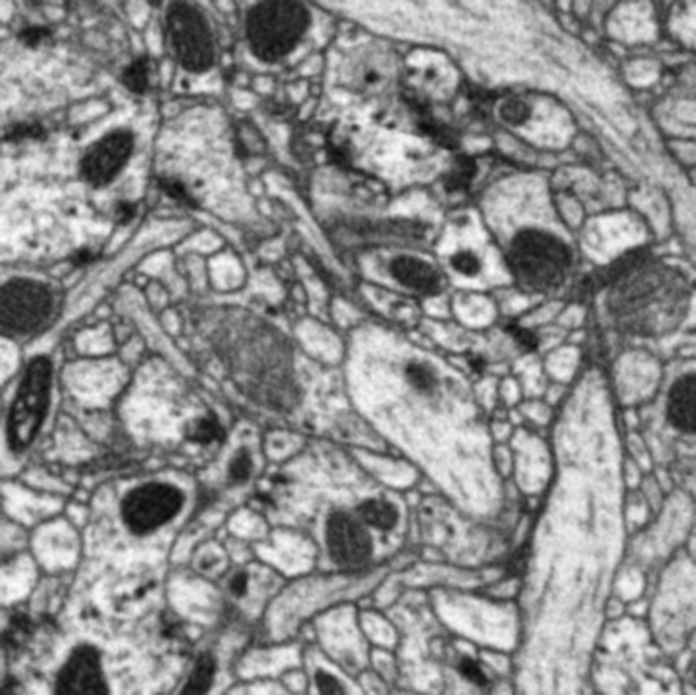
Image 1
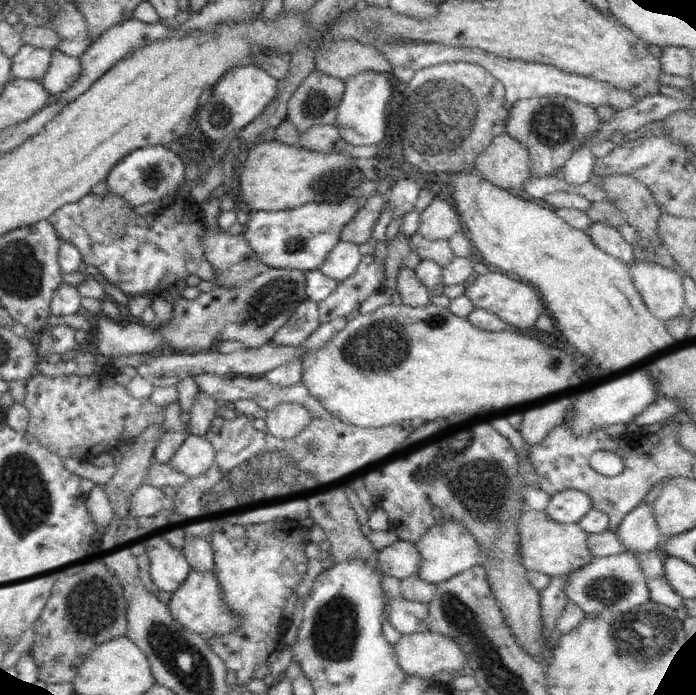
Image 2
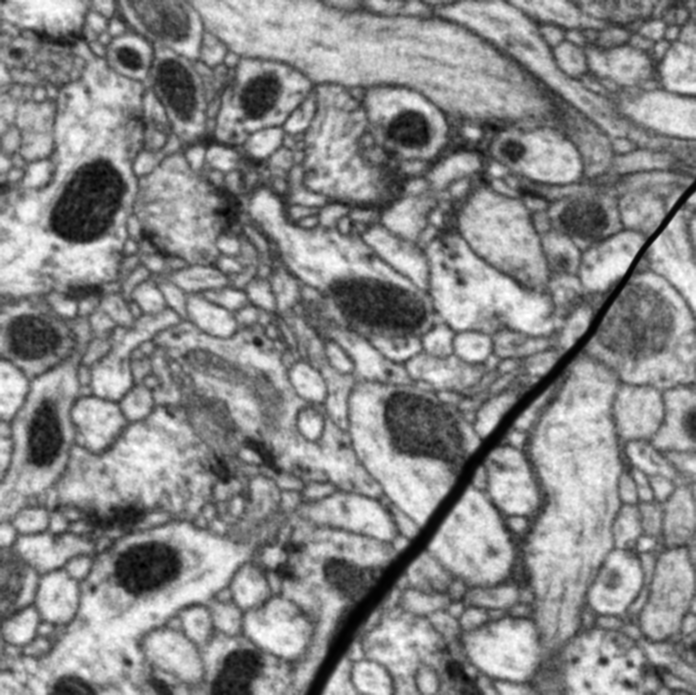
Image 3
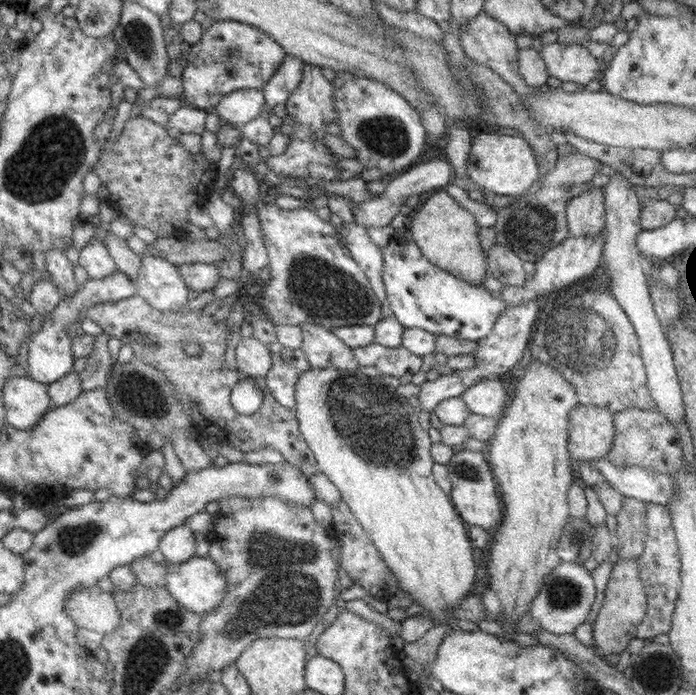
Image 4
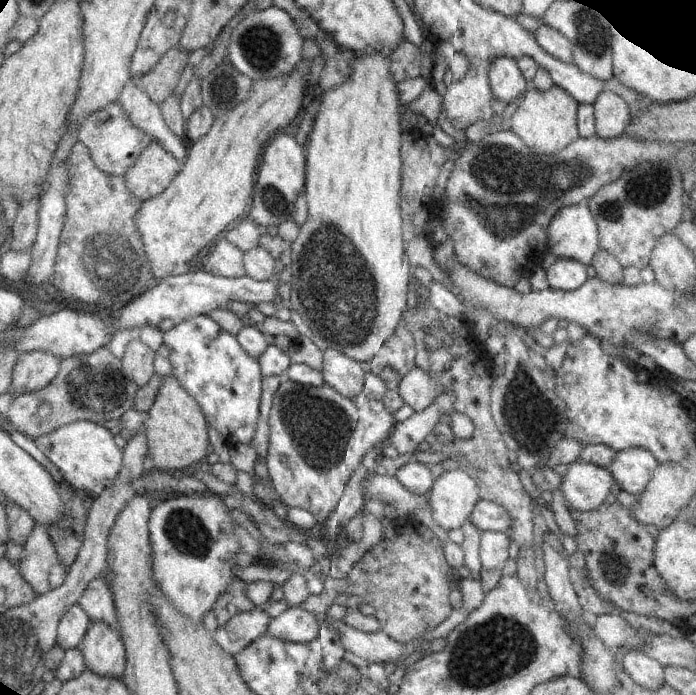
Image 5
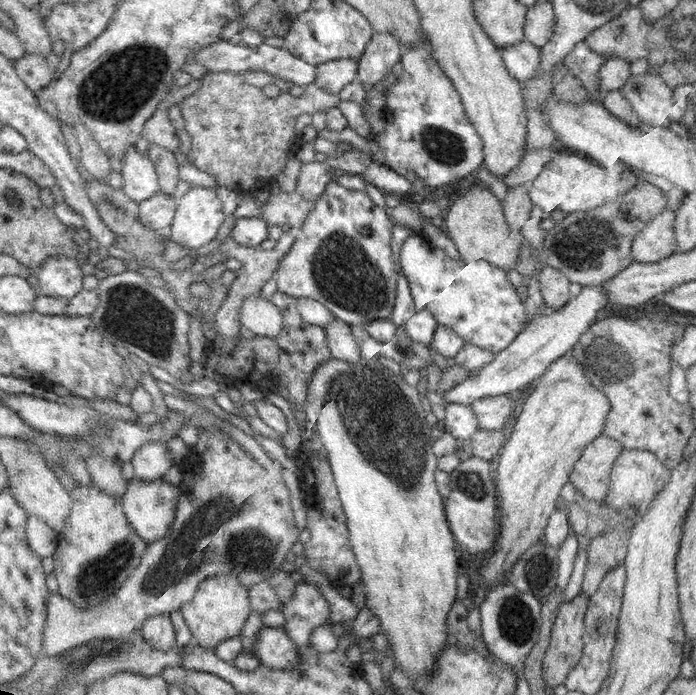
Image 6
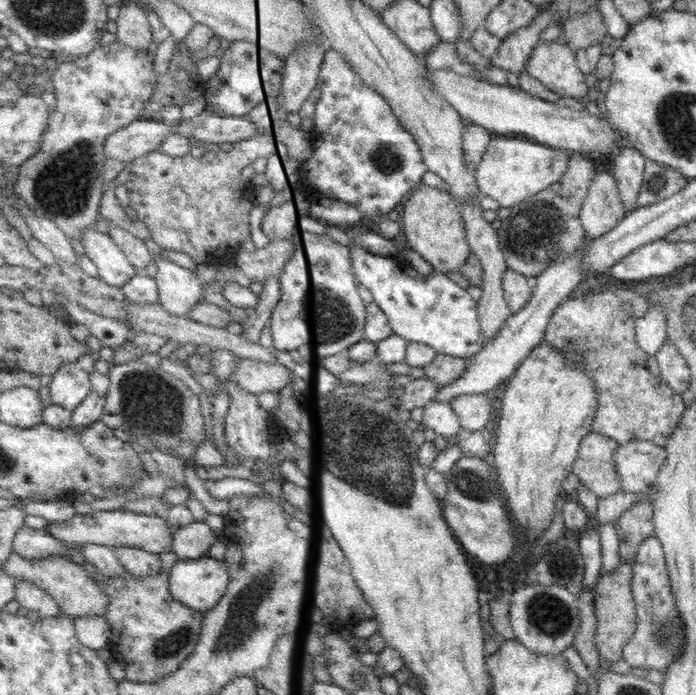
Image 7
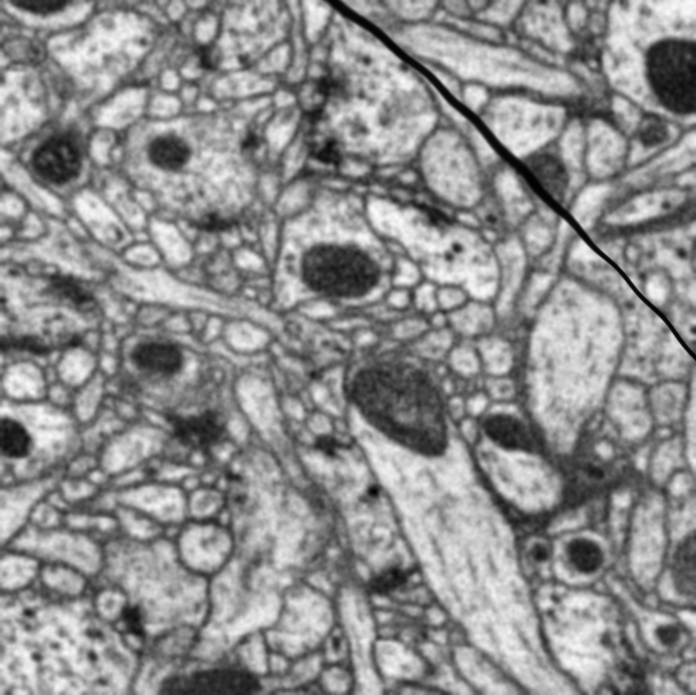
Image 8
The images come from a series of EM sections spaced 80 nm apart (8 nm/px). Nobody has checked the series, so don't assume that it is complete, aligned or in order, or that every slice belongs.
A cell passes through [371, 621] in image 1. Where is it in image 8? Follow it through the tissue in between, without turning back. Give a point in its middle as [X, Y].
[399, 664]

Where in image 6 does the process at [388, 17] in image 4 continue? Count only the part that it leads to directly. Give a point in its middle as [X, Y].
[522, 59]

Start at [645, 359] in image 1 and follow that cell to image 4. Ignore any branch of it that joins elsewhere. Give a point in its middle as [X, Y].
[591, 432]

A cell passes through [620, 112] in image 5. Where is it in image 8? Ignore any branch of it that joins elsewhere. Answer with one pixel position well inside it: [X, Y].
[254, 656]

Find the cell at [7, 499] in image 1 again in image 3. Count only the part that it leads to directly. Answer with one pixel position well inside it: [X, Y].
[49, 552]

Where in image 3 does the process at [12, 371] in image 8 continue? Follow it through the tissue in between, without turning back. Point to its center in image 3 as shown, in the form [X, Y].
[99, 420]

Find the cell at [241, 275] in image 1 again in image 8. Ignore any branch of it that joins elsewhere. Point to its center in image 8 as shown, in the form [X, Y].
[179, 250]

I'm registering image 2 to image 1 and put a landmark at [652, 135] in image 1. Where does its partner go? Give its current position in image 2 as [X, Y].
[312, 10]

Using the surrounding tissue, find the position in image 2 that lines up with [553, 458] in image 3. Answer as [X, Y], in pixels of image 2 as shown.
[507, 252]

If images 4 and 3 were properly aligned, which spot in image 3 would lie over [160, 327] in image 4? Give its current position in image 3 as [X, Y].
[214, 350]

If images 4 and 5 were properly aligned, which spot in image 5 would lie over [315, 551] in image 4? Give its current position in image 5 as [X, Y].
[455, 197]

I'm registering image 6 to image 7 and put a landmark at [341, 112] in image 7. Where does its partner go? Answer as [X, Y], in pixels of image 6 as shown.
[413, 93]

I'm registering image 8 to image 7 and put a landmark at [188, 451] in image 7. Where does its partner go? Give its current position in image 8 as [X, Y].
[194, 416]

